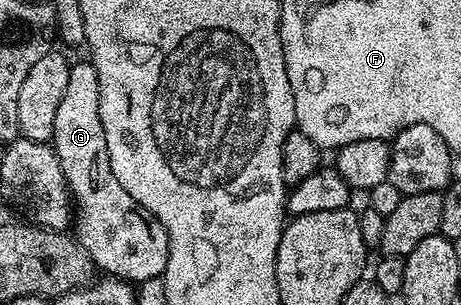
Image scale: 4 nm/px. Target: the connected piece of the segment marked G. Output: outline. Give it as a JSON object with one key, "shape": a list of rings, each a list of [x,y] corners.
{"shape":[[[89,59],[75,60],[68,71],[68,87],[56,111],[52,148],[60,159],[76,210],[76,239],[95,266],[103,274],[131,283],[162,277],[168,263],[168,235],[159,221],[140,207],[116,183],[116,175],[112,175],[104,123],[100,123],[100,79],[96,79],[96,67]]]}

